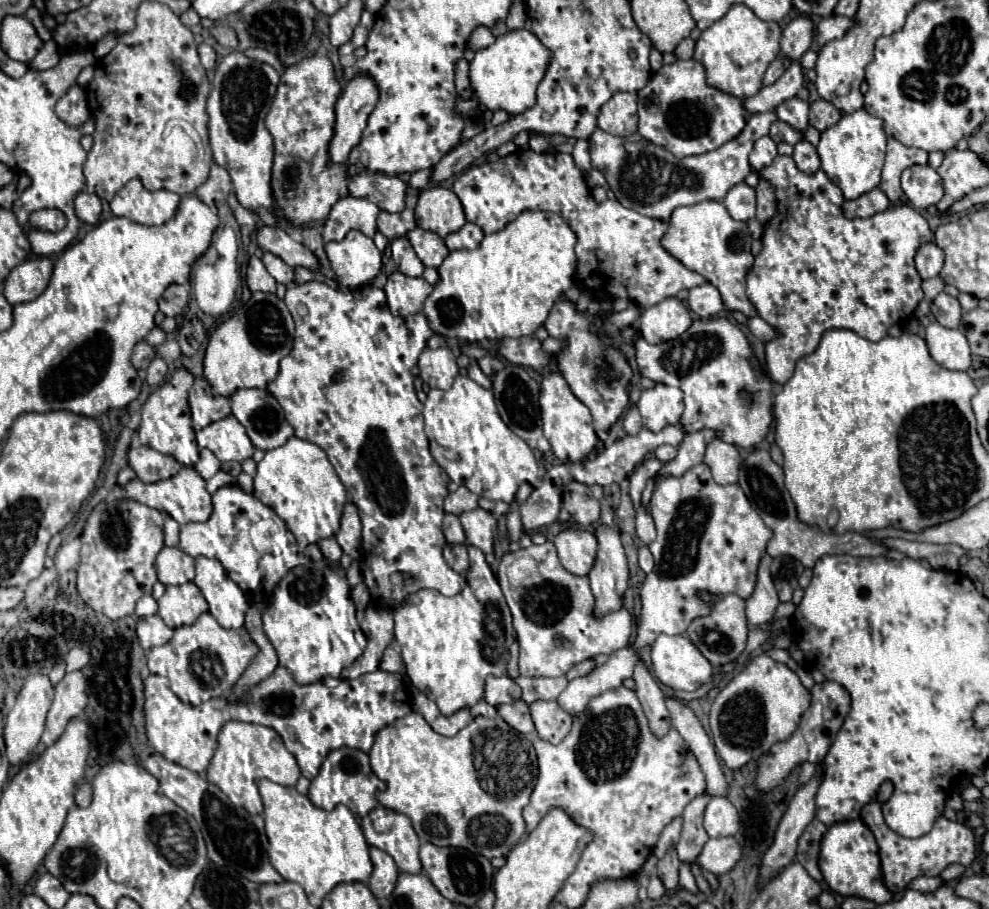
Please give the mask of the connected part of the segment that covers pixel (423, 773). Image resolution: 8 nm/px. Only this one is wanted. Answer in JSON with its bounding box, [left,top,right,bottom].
[369,712,537,860]

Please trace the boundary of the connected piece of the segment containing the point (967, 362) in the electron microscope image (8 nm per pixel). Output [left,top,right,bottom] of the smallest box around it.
[925,322,971,370]

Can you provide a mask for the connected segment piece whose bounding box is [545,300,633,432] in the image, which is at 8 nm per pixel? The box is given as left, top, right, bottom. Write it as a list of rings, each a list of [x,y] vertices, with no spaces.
[[[555,302],[545,328],[553,338],[567,338],[569,344],[557,354],[557,364],[573,394],[591,410],[593,426],[597,432],[609,430],[629,404],[627,384],[633,376],[625,356],[611,346],[605,346],[595,332],[589,330],[589,314],[577,312],[573,302]]]

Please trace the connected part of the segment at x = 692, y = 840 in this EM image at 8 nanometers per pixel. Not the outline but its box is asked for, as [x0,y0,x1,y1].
[677,794,709,862]

